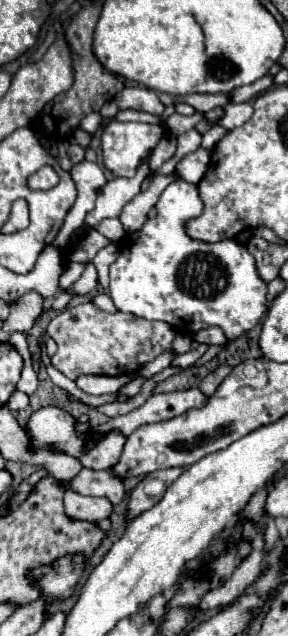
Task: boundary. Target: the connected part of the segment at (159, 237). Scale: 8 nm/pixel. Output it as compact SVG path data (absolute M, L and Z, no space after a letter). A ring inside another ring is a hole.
M185 180L171 182L159 202L157 202L157 216L147 220L145 226L133 234L127 234L119 242L119 258L111 264L109 276L109 296L115 302L119 312L129 312L147 320L165 320L171 326L179 328L185 334L195 334L207 326L221 326L229 340L235 340L243 332L251 330L259 318L267 310L267 282L257 272L255 258L247 250L245 244L237 242L235 238L219 240L219 242L203 242L193 240L185 230L189 220L203 214L203 200L199 196L197 184L189 184Z

